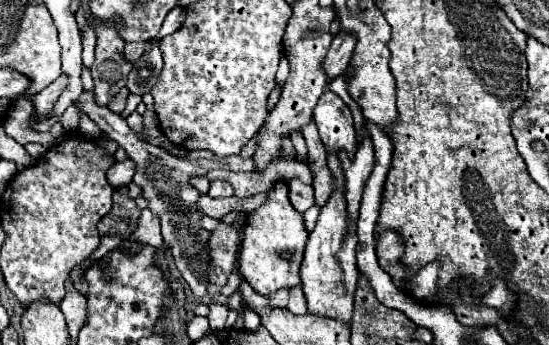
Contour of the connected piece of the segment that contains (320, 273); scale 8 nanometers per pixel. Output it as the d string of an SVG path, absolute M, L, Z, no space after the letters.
M335 188L327 206L321 208L315 230L309 234L309 242L301 266L303 294L307 298L307 310L315 316L325 316L343 324L353 324L353 296L357 288L357 262L355 262L357 236L347 232L347 210L343 194Z

